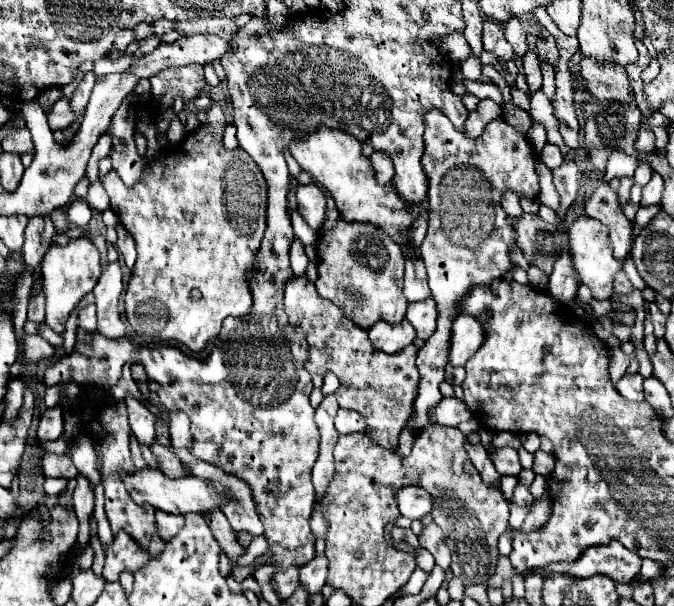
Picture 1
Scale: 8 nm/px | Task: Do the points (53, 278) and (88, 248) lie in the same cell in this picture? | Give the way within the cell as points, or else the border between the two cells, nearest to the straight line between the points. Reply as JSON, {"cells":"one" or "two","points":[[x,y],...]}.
{"cells":"one","points":[[67,256]]}

